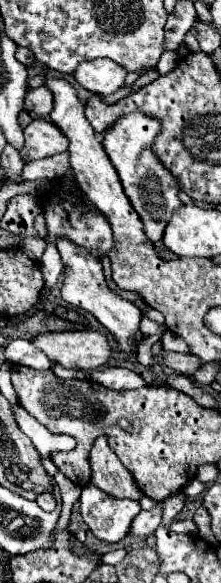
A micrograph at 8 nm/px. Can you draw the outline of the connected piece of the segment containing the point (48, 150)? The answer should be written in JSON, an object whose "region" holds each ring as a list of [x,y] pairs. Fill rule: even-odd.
{"region":[[[37,118],[23,132],[25,142],[19,152],[23,160],[41,160],[67,150],[67,136],[53,122]]]}

